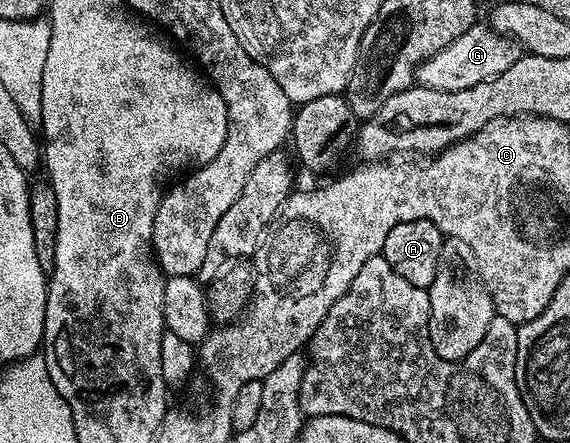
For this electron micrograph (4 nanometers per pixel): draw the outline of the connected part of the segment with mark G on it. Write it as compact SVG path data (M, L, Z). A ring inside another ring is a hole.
M475 24L459 40L451 40L447 48L435 52L417 66L416 85L443 92L459 92L475 84L483 84L511 68L515 60L521 58L523 51L518 42L505 34L497 34L485 24Z

